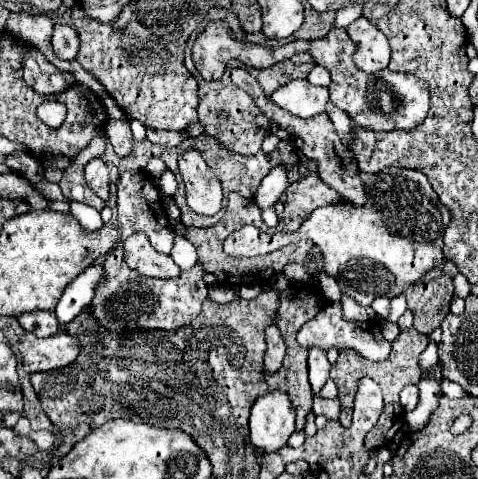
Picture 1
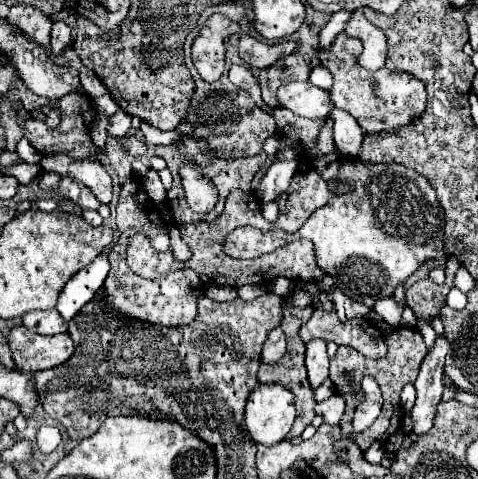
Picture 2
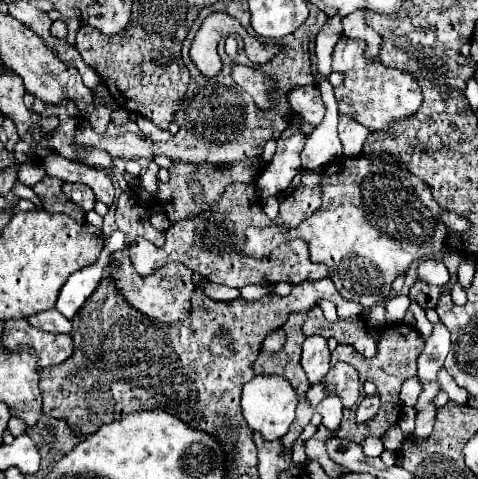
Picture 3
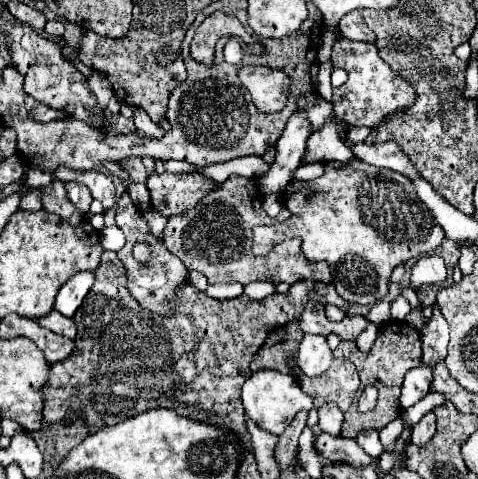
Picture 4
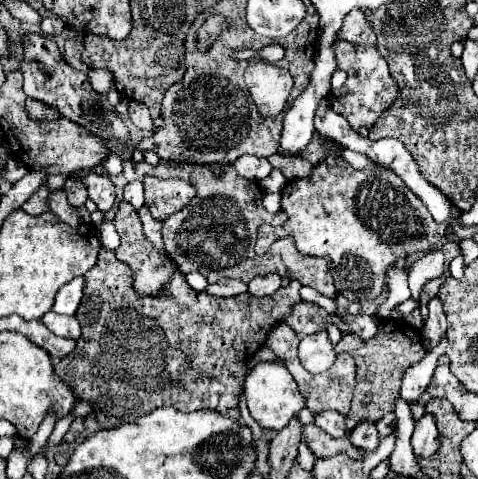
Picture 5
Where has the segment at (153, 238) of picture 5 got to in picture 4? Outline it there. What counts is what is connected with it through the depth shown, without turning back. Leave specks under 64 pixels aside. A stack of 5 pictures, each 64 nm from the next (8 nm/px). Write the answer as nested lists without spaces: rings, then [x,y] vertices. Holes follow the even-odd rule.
[[[156,210],[144,212],[144,218],[146,218],[146,222],[148,222],[148,226],[150,226],[150,230],[152,230],[154,236],[160,236],[162,230],[164,230],[164,226],[166,226],[166,222],[168,222],[168,218],[162,216],[162,214],[156,212]]]

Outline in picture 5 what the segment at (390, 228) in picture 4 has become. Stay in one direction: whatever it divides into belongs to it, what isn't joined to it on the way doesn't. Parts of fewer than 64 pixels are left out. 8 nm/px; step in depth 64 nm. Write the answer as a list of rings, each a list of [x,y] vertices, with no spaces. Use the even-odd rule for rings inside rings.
[[[334,156],[320,162],[310,178],[288,182],[282,190],[282,210],[288,214],[288,220],[278,228],[262,228],[264,232],[260,232],[256,240],[256,254],[264,254],[274,240],[292,236],[302,254],[328,260],[338,294],[346,296],[350,302],[378,298],[386,286],[386,270],[398,258],[406,258],[416,252],[430,252],[448,230],[446,224],[438,224],[430,216],[424,202],[392,170],[356,170]]]

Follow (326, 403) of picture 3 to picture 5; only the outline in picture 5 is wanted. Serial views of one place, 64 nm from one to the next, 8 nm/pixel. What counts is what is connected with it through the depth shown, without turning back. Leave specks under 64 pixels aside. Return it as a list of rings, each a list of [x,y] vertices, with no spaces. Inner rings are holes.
[[[320,412],[316,416],[316,426],[320,426],[322,430],[326,430],[332,438],[342,438],[346,434],[346,428],[344,428],[344,416],[338,414],[338,412]]]

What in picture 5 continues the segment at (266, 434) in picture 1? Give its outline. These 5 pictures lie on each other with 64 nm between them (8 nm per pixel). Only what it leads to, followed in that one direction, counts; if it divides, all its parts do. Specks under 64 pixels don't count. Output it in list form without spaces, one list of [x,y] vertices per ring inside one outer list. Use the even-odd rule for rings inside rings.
[[[282,360],[256,364],[244,382],[244,398],[246,398],[246,406],[252,414],[252,418],[262,428],[268,428],[274,432],[280,432],[302,408],[306,408],[304,396],[300,394],[292,374],[286,370]]]

